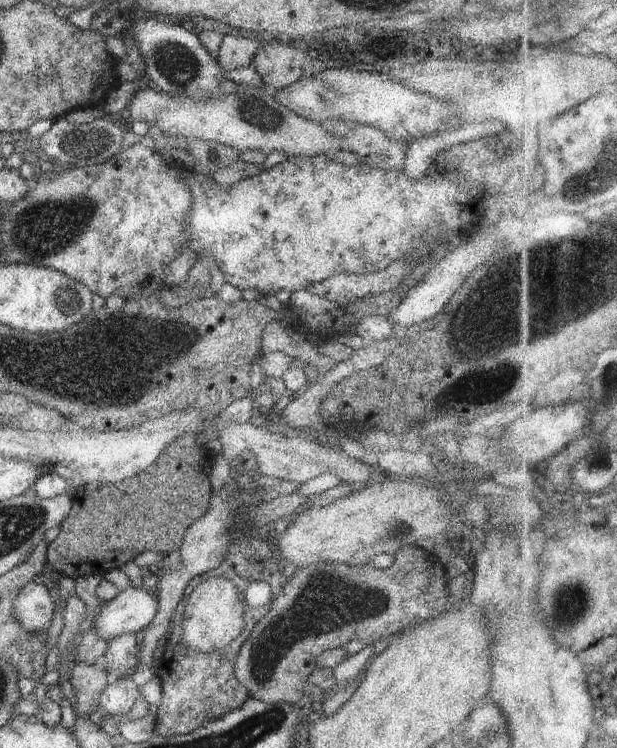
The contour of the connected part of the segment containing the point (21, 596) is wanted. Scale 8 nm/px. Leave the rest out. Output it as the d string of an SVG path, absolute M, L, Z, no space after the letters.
M31 581L18 594L13 616L30 633L46 631L52 624L54 609L54 595L49 586Z

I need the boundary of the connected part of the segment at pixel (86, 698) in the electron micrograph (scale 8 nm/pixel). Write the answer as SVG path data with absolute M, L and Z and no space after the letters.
M73 661L70 682L76 691L74 712L78 717L99 719L99 697L102 690L108 685L107 670L104 664L97 661L92 665Z

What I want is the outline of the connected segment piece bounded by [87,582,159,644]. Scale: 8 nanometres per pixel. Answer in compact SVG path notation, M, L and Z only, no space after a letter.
M137 582L93 612L87 624L94 624L97 634L108 644L122 634L136 634L149 627L156 616L158 603L150 588Z

